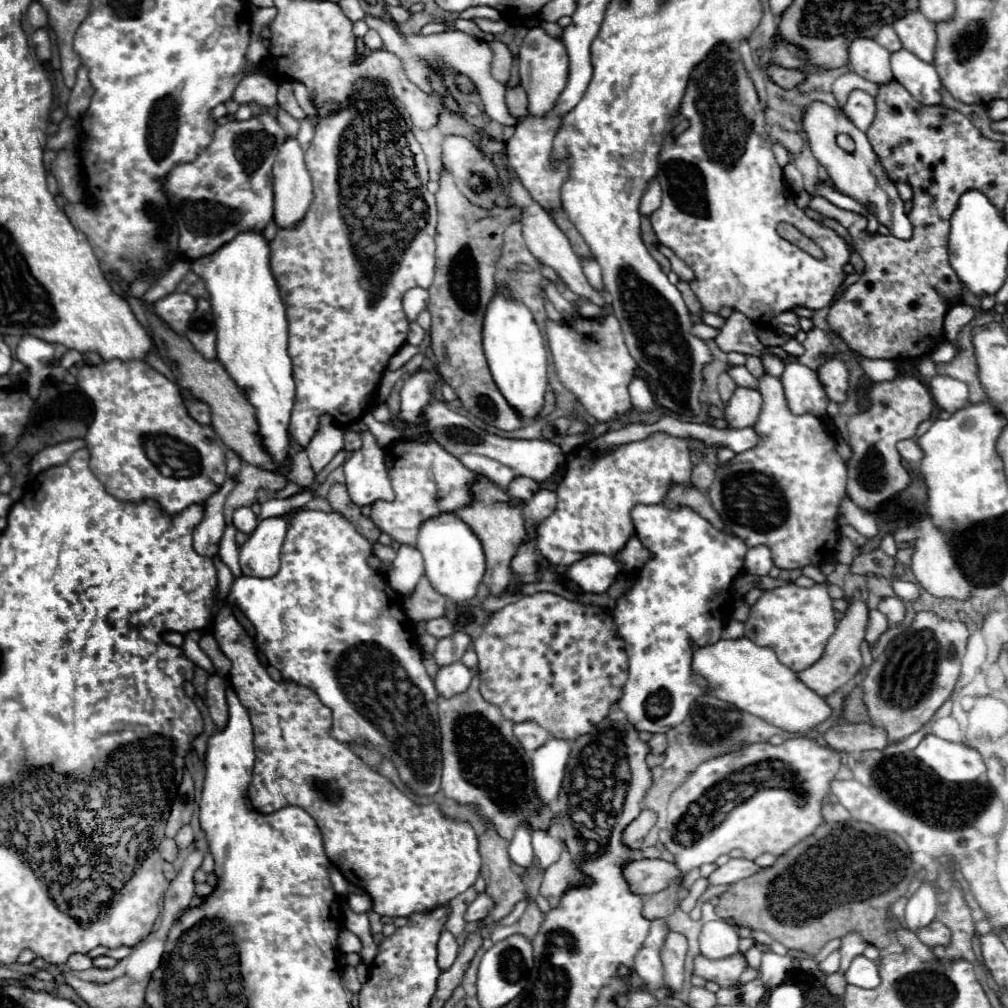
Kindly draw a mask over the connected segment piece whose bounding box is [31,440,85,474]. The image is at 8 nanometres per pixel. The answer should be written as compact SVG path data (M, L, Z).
M69 440L69 442L55 444L55 446L47 446L45 450L41 450L41 452L33 458L33 462L31 462L31 472L33 472L33 474L39 474L39 472L43 472L43 470L47 470L47 468L51 468L51 466L65 464L67 458L69 458L75 450L79 450L79 448L83 448L83 446L85 446L83 440Z

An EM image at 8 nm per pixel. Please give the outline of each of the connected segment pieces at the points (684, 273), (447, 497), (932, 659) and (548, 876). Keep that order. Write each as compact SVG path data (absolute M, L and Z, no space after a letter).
M663 246L661 248L661 252L671 260L671 268L673 268L673 272L681 278L681 280L685 280L685 282L691 282L691 280L695 280L695 274L693 274L693 270L683 262L683 260L679 260L667 246Z
M395 440L385 448L385 452L387 452L385 464L389 470L391 486L395 490L395 500L391 504L387 502L373 504L371 520L381 532L389 534L399 544L415 546L419 528L425 520L435 518L439 514L457 512L459 508L471 506L477 500L473 484L479 482L479 476L467 470L455 456L451 456L439 444Z
M919 612L915 622L893 642L865 674L863 690L871 724L887 730L889 740L897 742L911 736L941 708L951 696L965 656L969 630L963 622L941 620L935 612Z
M563 850L561 858L545 870L543 878L545 880L539 888L539 894L545 896L553 908L555 904L559 904L563 892L571 884L583 884L583 876L579 876L579 868L575 868L575 862L571 860L567 850Z

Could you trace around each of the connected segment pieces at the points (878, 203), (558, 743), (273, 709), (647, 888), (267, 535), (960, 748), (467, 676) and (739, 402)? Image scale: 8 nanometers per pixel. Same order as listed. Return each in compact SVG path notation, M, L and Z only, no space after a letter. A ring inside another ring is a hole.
M811 102L809 106L805 106L801 124L803 124L803 132L807 136L807 142L811 146L813 156L819 160L819 164L825 166L833 184L843 194L855 198L857 202L861 202L863 206L873 210L877 214L879 222L885 224L891 230L893 236L899 236L899 238L911 236L911 224L907 220L907 214L903 212L903 202L899 200L897 186L895 186L895 182L891 182L885 176L883 168L879 168L879 160L877 160L867 136L861 130L857 130L853 126L853 122L847 120L847 116L841 110L831 108L823 102ZM837 134L851 136L853 142L855 142L855 150L847 152L847 150L839 148L837 146Z
M551 736L541 748L533 750L533 780L539 796L551 804L561 788L565 764L569 758L569 740Z
M229 604L217 612L213 636L221 652L231 660L229 682L237 692L241 704L249 710L253 724L255 766L249 786L249 800L255 810L271 814L285 806L303 808L317 822L323 834L327 858L353 886L367 890L373 900L373 910L381 916L395 918L431 910L439 904L449 902L475 884L477 876L475 868L471 868L471 860L479 858L479 850L477 836L469 822L459 822L443 816L437 804L413 804L385 776L371 770L361 758L357 758L351 752L349 744L335 740L329 734L331 710L323 706L315 692L311 692L309 688L293 682L275 682L267 674L257 658L255 642L245 634Z
M635 860L623 868L623 874L627 876L631 890L639 894L655 894L665 890L671 882L683 880L681 870L675 864L669 864L665 860Z
M283 516L263 520L239 548L239 564L245 576L271 578L279 572L279 556L289 522Z
M933 734L925 736L913 752L947 782L975 782L985 772L985 764L977 750L965 744L947 742Z
M453 662L449 666L443 666L435 678L435 688L441 696L453 696L459 692L465 692L471 684L473 672L463 662Z
M737 388L733 398L725 404L725 418L731 428L753 426L761 410L761 394L755 388Z

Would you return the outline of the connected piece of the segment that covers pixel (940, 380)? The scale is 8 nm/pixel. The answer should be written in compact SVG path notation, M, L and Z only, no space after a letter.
M933 376L929 380L929 390L931 390L931 396L935 400L935 404L949 412L949 414L955 414L959 412L961 408L969 406L969 390L967 390L967 384L955 380L955 378L949 378L949 376Z

